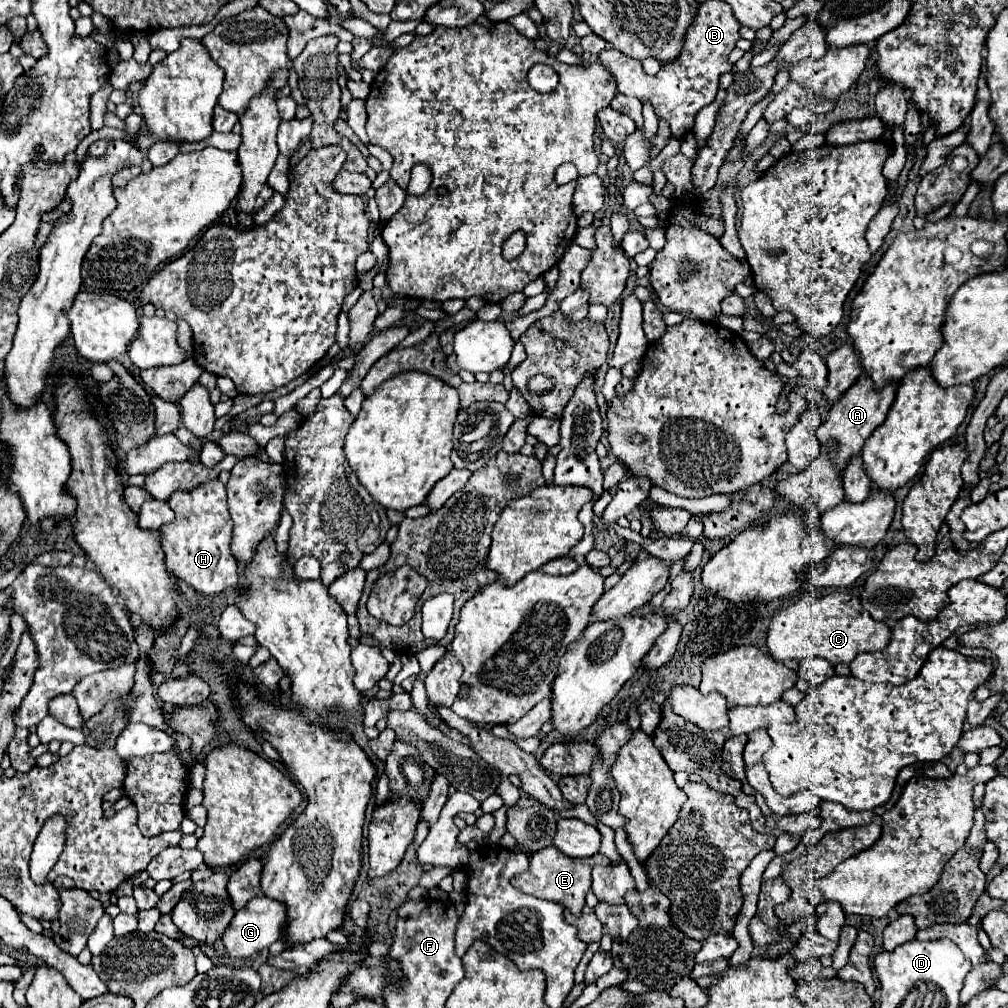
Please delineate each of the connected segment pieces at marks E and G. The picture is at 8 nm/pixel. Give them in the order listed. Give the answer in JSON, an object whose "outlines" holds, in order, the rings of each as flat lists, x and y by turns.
{"outlines":[[[548,847,538,853,532,853,530,869,512,877,512,885,526,895,554,901,554,903,562,905,564,909,568,909,574,917,580,917,582,909,584,909,586,893,590,891,590,885,592,885,592,867,594,865,610,865,610,863,612,861,602,853,586,857,586,859,570,859,564,853,560,853,556,847]],[[256,897,256,899,248,901,246,907,236,911,234,919,222,933,222,943,224,943,226,955,232,959,250,959,254,955,264,953,276,939,282,937,284,921,286,921,286,909,280,901,274,901,268,897]]]}

